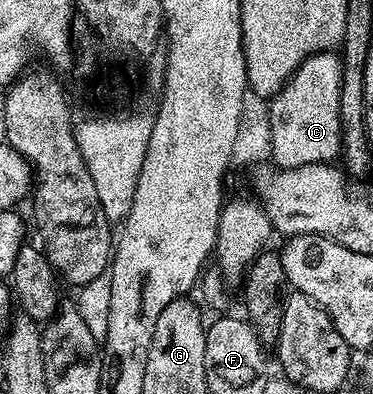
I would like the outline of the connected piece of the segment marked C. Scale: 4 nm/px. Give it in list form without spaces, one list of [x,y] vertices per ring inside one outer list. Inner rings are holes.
[[[323,53],[307,55],[302,64],[294,71],[278,94],[269,100],[271,149],[273,162],[279,168],[306,166],[309,163],[333,164],[337,155],[343,154],[341,125],[341,81],[342,60],[337,54]]]

